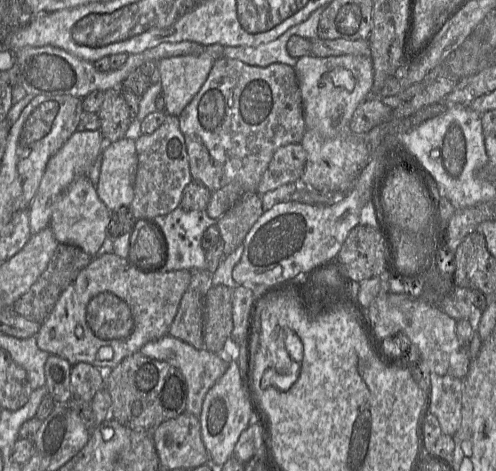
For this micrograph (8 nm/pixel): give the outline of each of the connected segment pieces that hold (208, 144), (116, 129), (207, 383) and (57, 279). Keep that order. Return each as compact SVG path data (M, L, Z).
M224 57L214 61L205 83L178 120L192 179L206 186L211 193L228 185L239 185L244 193L256 192L275 152L280 147L301 143L307 130L294 67L282 63L258 67Z
M110 89L104 92L104 100L98 116L100 133L103 137L103 149L108 143L126 137L132 119L119 89Z
M170 335L146 343L139 351L146 357L167 362L178 368L187 383L186 411L199 417L206 394L226 372L230 360L223 360L219 355L208 350L196 350L190 344Z
M59 243L47 268L30 289L10 307L15 313L30 321L42 323L53 310L61 293L92 261L92 256L77 246Z

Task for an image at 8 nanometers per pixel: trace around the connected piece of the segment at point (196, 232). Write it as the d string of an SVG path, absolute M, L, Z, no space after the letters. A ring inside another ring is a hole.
M179 206L166 215L155 217L153 221L164 233L168 245L168 256L162 271L206 270L206 252L202 248L201 240L204 232L216 225L216 220L210 218L206 211L186 211Z

